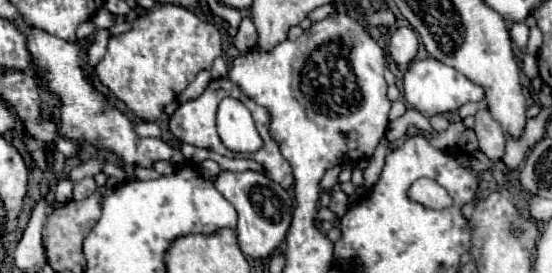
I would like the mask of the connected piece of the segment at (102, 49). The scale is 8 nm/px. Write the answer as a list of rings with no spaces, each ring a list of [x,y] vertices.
[[[98,29],[95,33],[93,43],[88,47],[87,60],[89,66],[95,66],[103,54],[107,51],[107,44],[110,38],[109,29]]]

